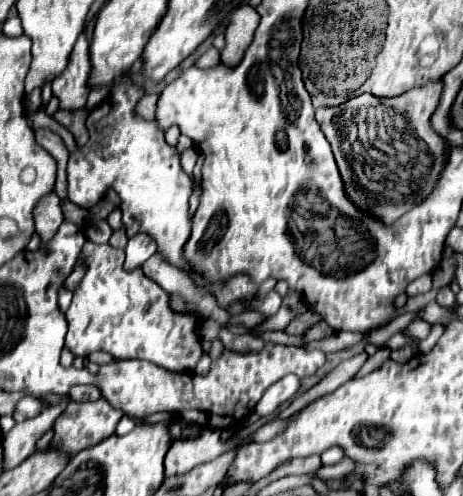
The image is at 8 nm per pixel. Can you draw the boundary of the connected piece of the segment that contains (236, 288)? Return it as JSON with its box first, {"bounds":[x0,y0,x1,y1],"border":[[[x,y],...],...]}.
{"bounds":[68,76,280,316],"border":[[[122,76],[122,78],[116,78],[112,90],[110,90],[110,96],[90,112],[88,116],[88,130],[90,130],[90,140],[86,142],[86,146],[82,150],[78,150],[76,154],[70,156],[68,160],[68,198],[78,204],[80,208],[92,208],[94,204],[98,204],[102,200],[102,196],[106,194],[108,188],[114,188],[122,200],[120,204],[120,210],[122,210],[122,222],[124,222],[124,228],[128,232],[128,236],[134,236],[138,232],[146,232],[150,236],[154,236],[154,240],[158,242],[158,252],[164,254],[164,258],[184,270],[188,270],[188,274],[202,286],[210,286],[212,292],[216,294],[218,298],[218,304],[222,308],[226,308],[230,302],[234,300],[246,300],[246,306],[250,310],[258,310],[262,312],[264,316],[272,316],[278,312],[280,308],[280,294],[278,292],[270,292],[264,300],[256,300],[256,286],[250,282],[250,278],[246,274],[240,274],[240,276],[234,276],[232,280],[228,280],[224,286],[220,284],[210,284],[206,280],[202,280],[198,274],[194,274],[190,270],[190,266],[184,262],[182,258],[182,246],[186,244],[188,236],[190,236],[190,220],[188,220],[188,198],[192,194],[192,180],[190,176],[182,170],[180,166],[180,156],[176,152],[176,148],[168,146],[164,142],[164,134],[158,130],[156,122],[146,122],[142,120],[140,116],[134,114],[134,106],[136,102],[142,98],[142,90],[138,86],[132,84],[130,78]]]}

